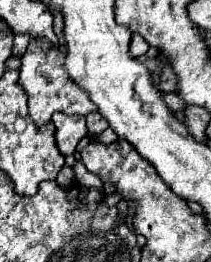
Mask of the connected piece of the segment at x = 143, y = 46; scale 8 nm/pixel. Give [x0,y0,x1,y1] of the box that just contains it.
[130,34,150,58]

